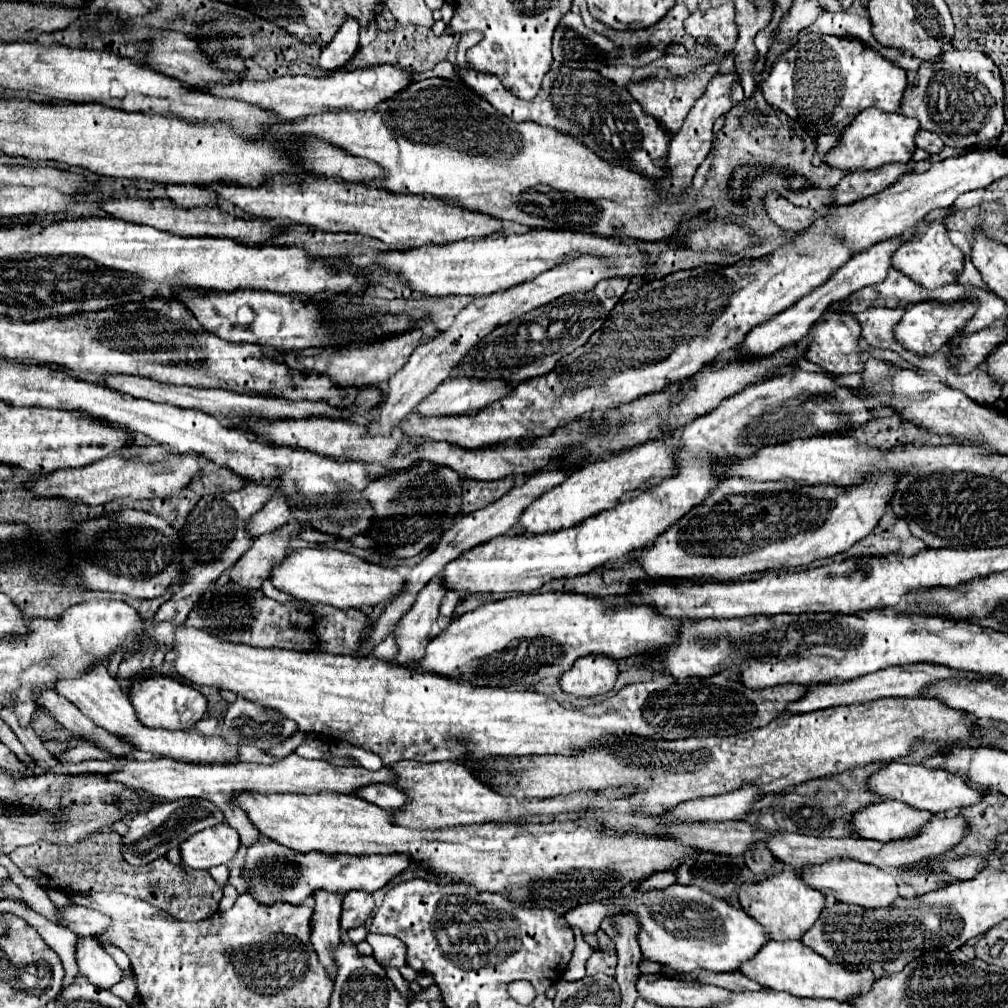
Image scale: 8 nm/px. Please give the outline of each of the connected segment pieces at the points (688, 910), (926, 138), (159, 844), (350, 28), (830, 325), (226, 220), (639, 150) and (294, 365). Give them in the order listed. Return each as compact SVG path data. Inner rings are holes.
M679 883L645 893L623 911L633 911L641 919L639 945L643 957L675 971L739 971L741 965L753 961L761 947L771 941L765 927L743 909L735 909L723 899L713 899L713 895L697 891L697 887Z
M919 131L915 143L917 143L919 149L927 151L929 155L935 155L935 153L939 153L939 151L945 147L945 145L941 143L941 139L939 139L935 133L929 133L929 131Z
M207 799L163 801L163 803L157 803L147 815L139 815L137 819L127 823L129 833L123 837L121 851L123 851L125 861L129 861L131 865L141 865L141 863L147 863L165 855L171 847L179 847L193 833L221 825L221 823L225 823L221 809Z
M347 17L333 39L323 47L319 65L321 69L343 67L359 47L359 23L355 17Z
M825 311L811 327L809 335L797 345L809 361L817 363L825 373L829 375L841 375L841 373L857 373L857 363L863 363L859 355L859 337L861 327L857 327L857 321L853 315L845 311ZM845 355L853 355L853 359L845 359Z
M107 199L105 203L99 203L101 209L105 209L109 215L131 221L131 223L141 223L141 225L151 225L161 231L177 233L177 235L211 235L211 237L231 237L231 239L245 239L241 243L245 245L259 245L267 241L273 233L279 233L279 229L267 221L245 221L237 219L229 213L221 213L219 209L211 207L191 207L183 209L171 203L169 199Z
M455 65L455 75L513 121L533 121L553 127L559 133L581 139L583 145L611 165L633 167L633 171L639 171L649 179L657 179L657 175L661 175L661 167L665 165L665 147L669 145L671 135L651 115L643 113L641 105L631 97L627 87L615 85L599 71L569 69L565 65L553 67L543 79L539 95L531 101L515 97L491 73L479 73L471 67Z
M425 321L421 325L417 325L415 329L411 331L405 331L401 335L395 335L395 337L389 337L385 341L377 341L373 345L365 345L365 347L359 347L359 349L349 349L349 351L337 351L337 353L315 353L315 355L305 357L289 357L287 359L287 365L291 369L297 369L297 371L305 371L305 373L317 373L317 375L325 375L329 377L333 383L337 383L341 389L345 391L351 391L351 389L357 389L357 391L363 391L363 389L369 389L371 385L377 385L381 381L387 381L389 377L393 377L409 359L409 355L413 353L413 349L417 345L423 345L423 343L429 343L433 341L435 337L439 335L439 329Z

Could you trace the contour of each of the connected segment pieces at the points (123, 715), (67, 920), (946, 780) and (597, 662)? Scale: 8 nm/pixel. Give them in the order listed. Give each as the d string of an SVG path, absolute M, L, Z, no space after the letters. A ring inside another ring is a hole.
M97 667L93 675L81 675L81 679L65 679L65 683L57 683L57 693L69 699L77 709L87 715L93 723L105 727L109 733L127 739L135 749L149 751L157 757L171 757L175 761L187 761L187 763L199 763L199 765L231 765L239 763L239 745L227 743L219 735L203 735L197 729L183 729L183 731L167 731L167 729L151 729L145 727L137 715L135 709L127 697L127 693L121 691L115 677L109 675L107 667Z
M73 905L73 907L61 909L61 913L63 913L63 925L69 927L77 935L95 937L95 935L99 935L99 933L103 933L105 929L111 927L109 915L95 911L95 909L89 909L89 907Z
M889 763L887 767L873 773L873 779L869 779L869 785L873 791L877 791L885 799L897 799L911 807L925 809L931 813L947 813L947 811L959 811L963 807L975 805L983 799L983 793L973 789L969 783L965 783L959 773L949 773L943 769L929 769L925 765L905 765L905 763Z
M585 655L577 659L565 675L561 675L559 685L563 691L577 697L595 697L613 689L619 675L617 663L605 655Z

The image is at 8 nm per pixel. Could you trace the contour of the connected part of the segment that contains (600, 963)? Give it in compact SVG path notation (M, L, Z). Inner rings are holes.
M593 952L591 957L587 959L586 973L607 973L607 975L615 975L615 967L617 967L616 954L609 955L604 952Z

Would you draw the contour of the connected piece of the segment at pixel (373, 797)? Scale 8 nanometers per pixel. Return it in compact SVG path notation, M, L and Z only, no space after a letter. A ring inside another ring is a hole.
M385 785L365 787L365 791L357 791L357 795L369 799L369 803L377 803L379 807L389 807L389 809L403 807L409 801L405 791L401 791L399 787L385 787Z

